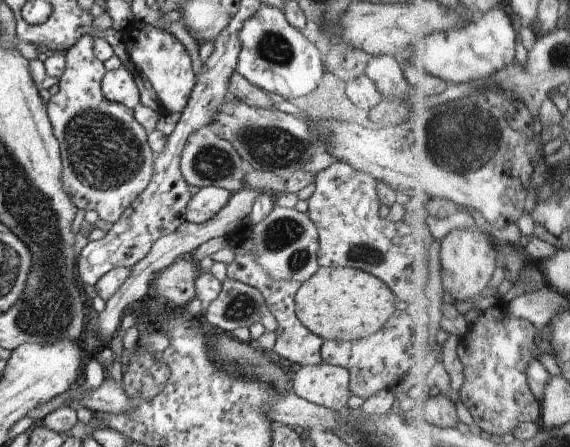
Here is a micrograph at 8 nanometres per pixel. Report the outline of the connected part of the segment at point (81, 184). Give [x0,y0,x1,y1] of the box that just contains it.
[46,35,155,223]

